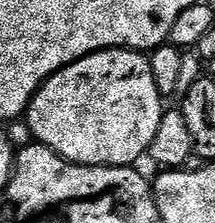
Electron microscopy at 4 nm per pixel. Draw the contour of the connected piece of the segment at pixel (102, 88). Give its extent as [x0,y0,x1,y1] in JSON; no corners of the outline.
[27,48,163,166]

